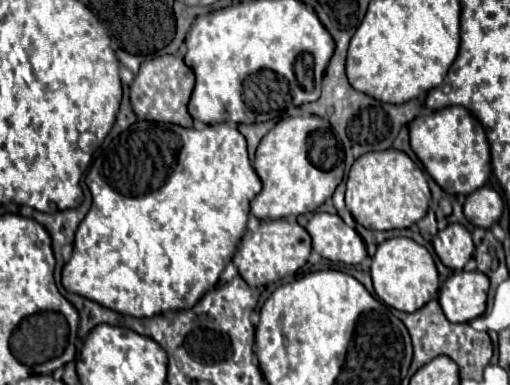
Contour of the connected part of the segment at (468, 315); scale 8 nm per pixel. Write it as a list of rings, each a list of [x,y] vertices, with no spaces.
[[[456,271],[452,273],[438,295],[440,307],[448,321],[468,323],[486,311],[490,281],[478,271]]]

